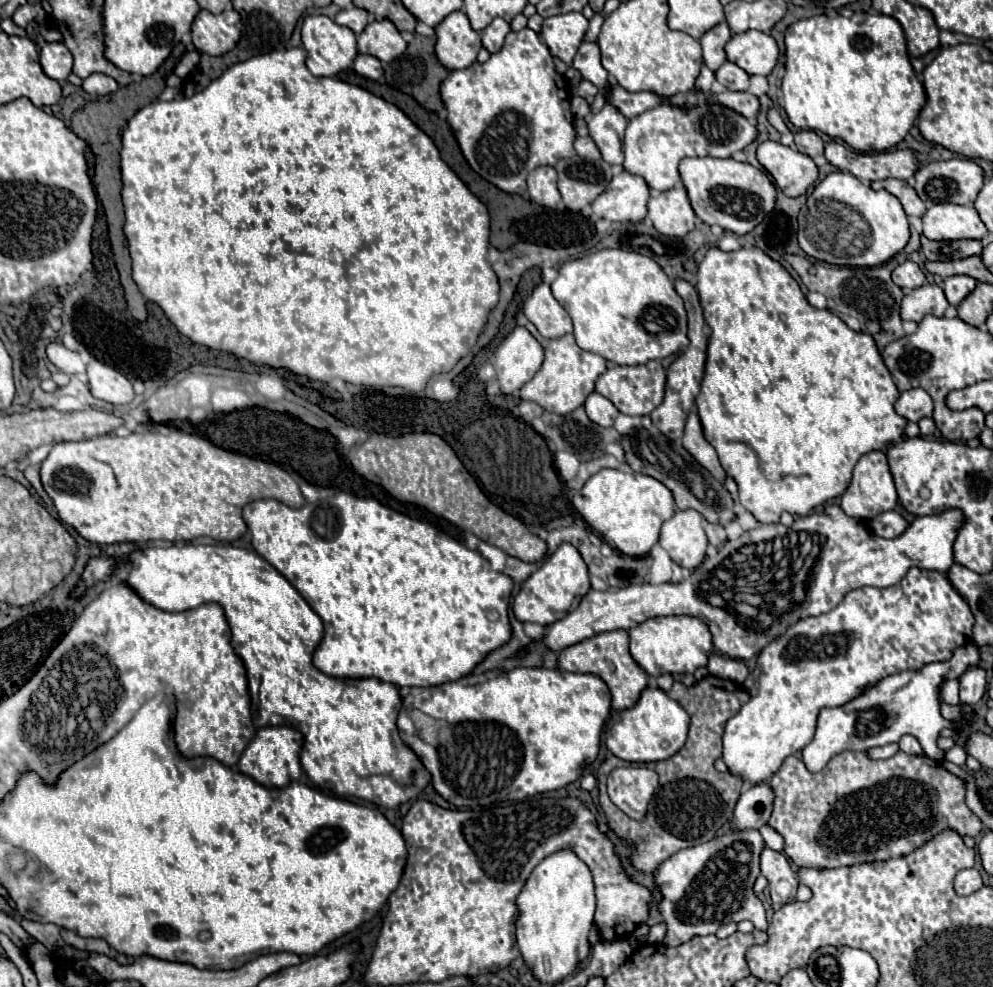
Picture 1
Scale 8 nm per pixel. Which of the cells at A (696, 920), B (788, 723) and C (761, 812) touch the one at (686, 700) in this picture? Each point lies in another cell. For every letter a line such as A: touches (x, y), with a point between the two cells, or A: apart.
A: touches (687, 847)
B: touches (732, 716)
C: touches (736, 804)

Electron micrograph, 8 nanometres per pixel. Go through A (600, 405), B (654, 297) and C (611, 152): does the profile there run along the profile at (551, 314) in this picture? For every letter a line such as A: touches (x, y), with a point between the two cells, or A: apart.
A: apart
B: touches (562, 307)
C: apart

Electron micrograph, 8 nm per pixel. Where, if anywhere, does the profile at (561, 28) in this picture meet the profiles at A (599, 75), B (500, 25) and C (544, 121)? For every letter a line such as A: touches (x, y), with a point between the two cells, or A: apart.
A: touches (576, 51)
B: apart
C: touches (546, 45)

